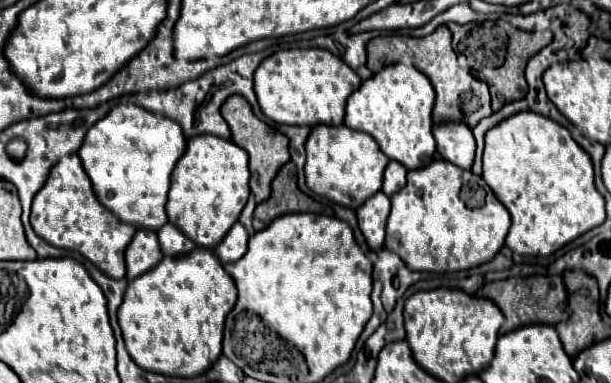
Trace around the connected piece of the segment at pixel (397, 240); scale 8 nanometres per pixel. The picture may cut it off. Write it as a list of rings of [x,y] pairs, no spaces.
[[[435,160],[421,170],[407,172],[407,184],[403,190],[391,196],[391,214],[387,220],[387,240],[385,246],[397,254],[411,270],[423,272],[459,272],[481,266],[495,258],[503,248],[511,218],[507,208],[495,198],[491,188],[481,176],[461,170],[447,160]]]

